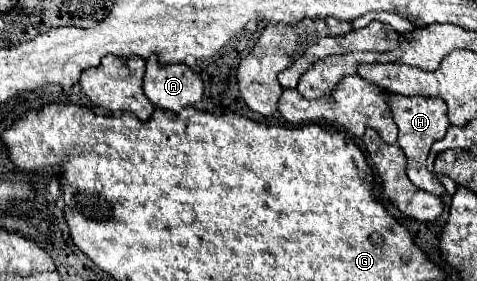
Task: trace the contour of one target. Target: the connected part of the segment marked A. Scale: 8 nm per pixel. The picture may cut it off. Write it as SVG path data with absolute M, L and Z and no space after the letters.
M154 55L146 59L144 93L156 107L182 111L202 99L204 85L186 63L162 65Z

